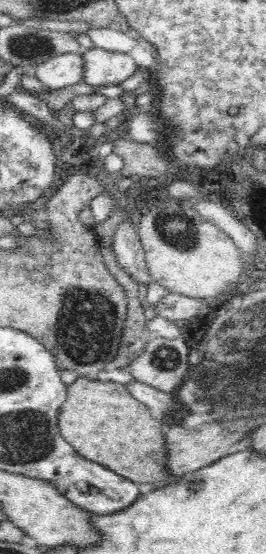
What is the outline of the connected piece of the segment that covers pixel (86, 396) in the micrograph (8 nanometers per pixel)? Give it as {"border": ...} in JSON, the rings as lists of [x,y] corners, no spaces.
{"border":[[[79,376],[67,387],[67,398],[63,401],[58,414],[60,435],[75,449],[77,454],[87,460],[103,465],[113,472],[132,480],[134,483],[155,485],[157,489],[165,488],[179,480],[181,476],[172,476],[166,469],[166,426],[162,420],[153,418],[145,404],[141,404],[130,395],[126,385],[99,379],[91,380]]]}

